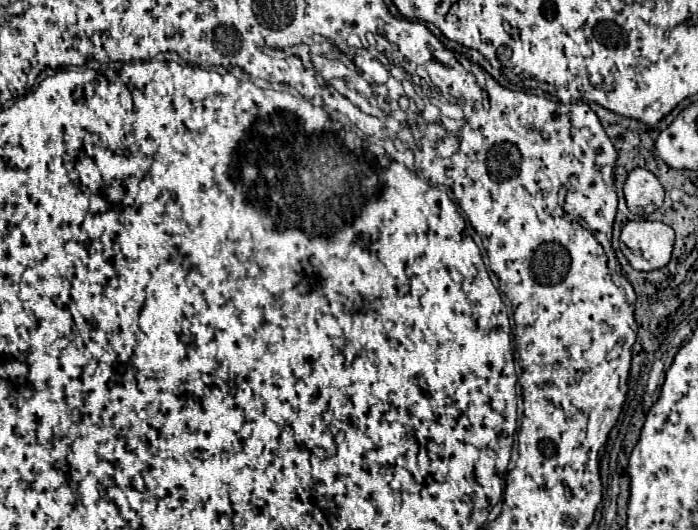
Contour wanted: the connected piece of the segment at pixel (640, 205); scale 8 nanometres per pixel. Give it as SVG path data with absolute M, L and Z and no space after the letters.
M635 168L629 172L623 186L625 202L631 214L647 216L663 204L663 186L649 170Z

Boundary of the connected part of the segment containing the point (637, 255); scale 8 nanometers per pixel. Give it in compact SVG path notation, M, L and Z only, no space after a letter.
M635 220L621 232L621 242L627 246L625 258L635 270L651 272L667 266L673 250L675 232L663 222Z

